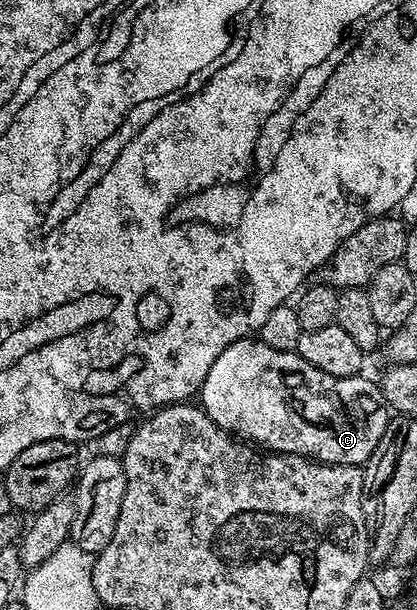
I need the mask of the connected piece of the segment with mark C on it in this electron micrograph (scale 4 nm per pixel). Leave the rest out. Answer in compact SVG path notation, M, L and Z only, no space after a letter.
M242 339L231 343L211 363L207 379L201 385L199 405L219 427L237 439L244 439L274 454L297 454L327 465L364 466L375 451L387 427L391 410L381 394L376 380L368 381L365 375L336 377L311 367L296 351L275 351L260 339Z

